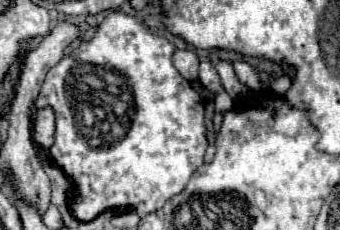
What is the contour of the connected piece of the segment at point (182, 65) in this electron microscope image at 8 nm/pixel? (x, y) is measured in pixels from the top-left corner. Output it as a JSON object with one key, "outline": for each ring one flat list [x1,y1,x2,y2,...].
{"outline":[[176,48,172,54,172,64,186,80,198,78,198,56,192,50]]}

